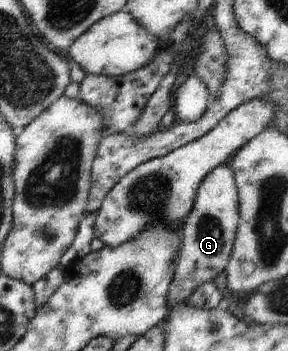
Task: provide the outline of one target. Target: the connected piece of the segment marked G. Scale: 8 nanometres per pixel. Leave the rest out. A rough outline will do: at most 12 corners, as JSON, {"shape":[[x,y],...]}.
{"shape":[[212,169],[180,227],[169,308],[226,270],[238,230],[233,172]]}

